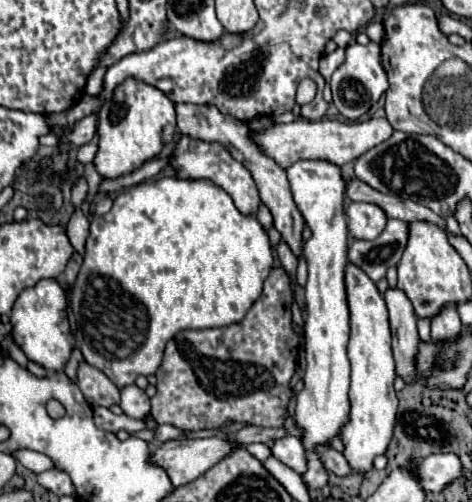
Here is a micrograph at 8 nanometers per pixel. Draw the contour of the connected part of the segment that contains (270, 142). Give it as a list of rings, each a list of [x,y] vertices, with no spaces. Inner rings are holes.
[[[371,118],[367,122],[339,122],[339,120],[297,120],[291,124],[275,124],[273,128],[265,132],[255,132],[255,140],[263,146],[265,154],[271,156],[279,166],[287,168],[293,162],[305,158],[305,160],[327,160],[335,166],[343,166],[347,162],[353,162],[373,146],[385,142],[393,134],[393,126],[387,118]]]

